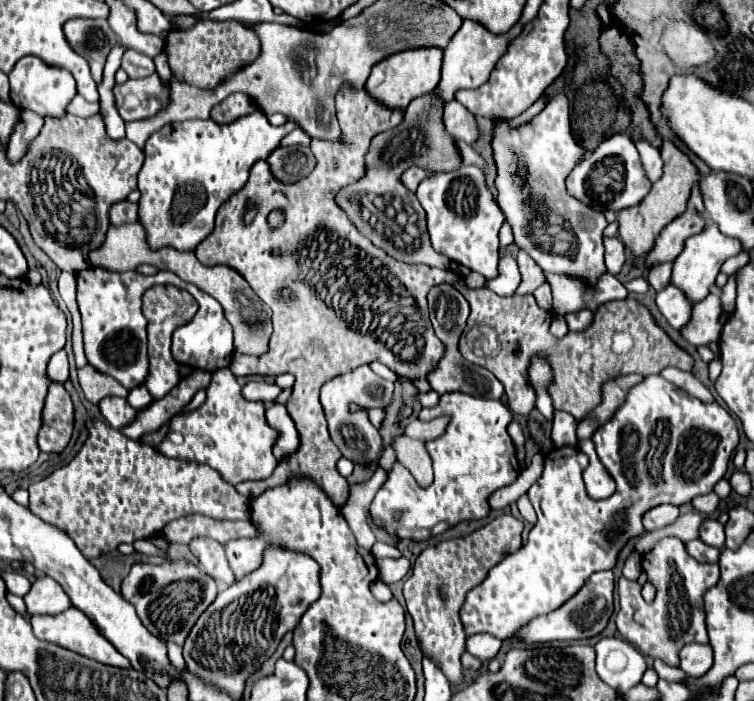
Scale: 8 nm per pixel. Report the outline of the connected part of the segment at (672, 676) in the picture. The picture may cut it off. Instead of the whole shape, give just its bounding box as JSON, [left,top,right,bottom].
[654,661,686,681]

